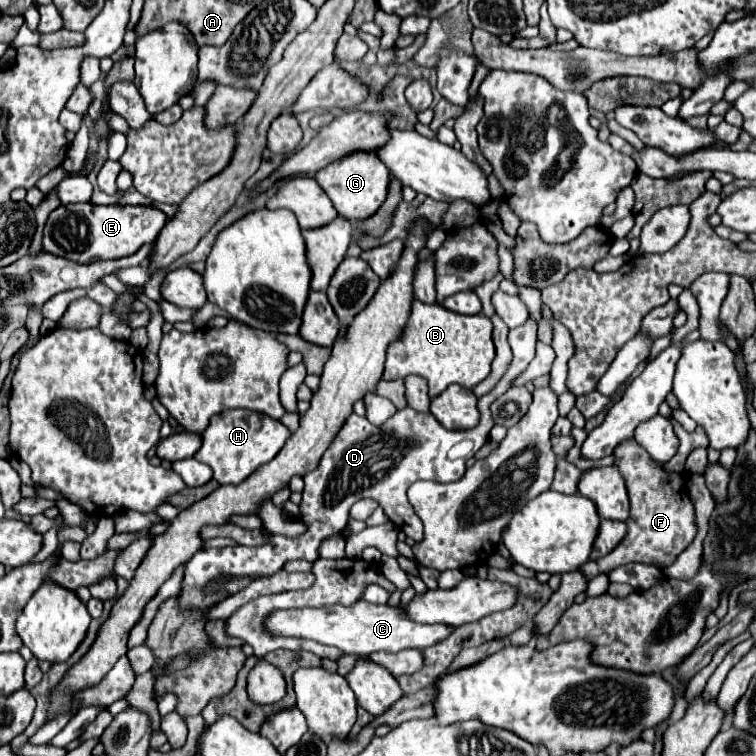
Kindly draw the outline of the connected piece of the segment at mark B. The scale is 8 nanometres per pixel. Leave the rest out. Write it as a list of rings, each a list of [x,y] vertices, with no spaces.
[[[415,300],[405,332],[407,334],[393,342],[387,352],[383,380],[407,378],[411,374],[423,376],[429,382],[429,398],[435,398],[449,384],[475,388],[481,380],[487,378],[495,358],[493,326],[489,318],[481,314],[463,316],[449,312],[441,304],[423,304]]]

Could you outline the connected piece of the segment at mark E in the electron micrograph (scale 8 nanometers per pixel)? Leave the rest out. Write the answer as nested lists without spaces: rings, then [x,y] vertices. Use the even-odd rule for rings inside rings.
[[[93,202],[55,208],[43,230],[43,248],[55,256],[89,264],[93,260],[115,260],[135,254],[145,242],[155,242],[167,224],[167,216],[155,206],[99,206]]]

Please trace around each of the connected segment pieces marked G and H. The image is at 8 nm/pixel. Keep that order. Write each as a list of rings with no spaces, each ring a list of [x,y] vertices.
[[[355,152],[351,156],[331,162],[323,170],[319,170],[315,178],[331,198],[339,216],[351,222],[359,222],[371,218],[371,214],[375,214],[375,210],[379,210],[379,206],[385,202],[391,176],[385,164],[375,156],[375,152]]]
[[[227,410],[211,418],[211,424],[203,432],[203,446],[195,458],[213,470],[213,478],[219,484],[239,484],[251,476],[259,466],[271,462],[289,440],[291,432],[279,420],[267,418],[261,412],[251,410]]]

